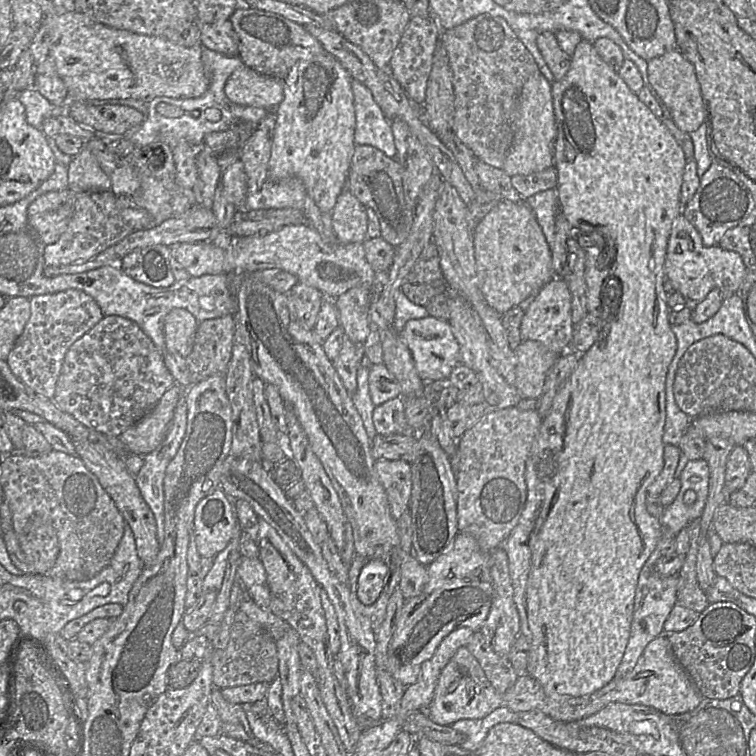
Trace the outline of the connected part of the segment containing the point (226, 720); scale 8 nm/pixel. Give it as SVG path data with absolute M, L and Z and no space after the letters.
M218 688L213 689L210 703L218 711L223 735L241 741L249 741L250 738L255 738L251 732L244 705L227 701Z

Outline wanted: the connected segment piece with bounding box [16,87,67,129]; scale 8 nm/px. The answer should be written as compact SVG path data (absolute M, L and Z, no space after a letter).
M35 87L21 91L16 98L25 108L26 121L36 129L48 117L67 115L67 108L53 106Z

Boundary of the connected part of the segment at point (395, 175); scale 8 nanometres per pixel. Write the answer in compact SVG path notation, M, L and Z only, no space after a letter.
M356 145L350 164L347 188L367 208L372 209L380 224L380 236L393 247L408 236L413 220L413 208L405 198L401 168L394 158L387 157L370 145Z

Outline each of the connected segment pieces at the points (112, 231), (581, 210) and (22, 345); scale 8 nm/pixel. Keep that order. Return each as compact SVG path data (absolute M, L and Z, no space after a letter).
M51 191L37 197L28 208L28 215L52 211L74 198L74 210L66 231L57 241L44 248L45 266L63 266L86 261L115 245L134 230L124 222L117 207L116 196L109 191Z
M582 39L582 41L579 42L579 44L576 46L576 49L574 53L571 56L571 66L566 75L560 79L553 81L552 83L552 100L553 100L553 110L554 110L554 115L555 115L555 124L557 128L557 138L555 142L555 152L554 152L554 162L553 162L553 167L556 168L557 174L558 174L558 180L557 180L557 185L556 185L556 195L557 195L557 201L558 201L558 211L560 210L561 213L564 215L564 217L567 219L569 224L573 227L573 229L587 229L588 231L588 237L586 237L586 244L584 241L581 243L581 247L585 253L586 257L586 263L585 263L585 281L587 284L587 311L588 313L598 317L601 319L601 330L600 330L600 335L599 339L584 353L580 354L580 359L579 362L576 366L576 368L573 370L573 372L570 374L570 376L564 381L564 383L561 385L559 388L558 392L556 393L552 407L550 411L543 417L540 428L537 432L537 435L535 437L535 440L532 444L532 447L530 449L530 452L527 456L526 460L526 471L525 471L525 480L527 484L527 498L525 502L525 507L523 509L523 512L521 513L521 516L517 522L517 524L514 526L514 528L511 530L509 533L508 537L504 540L503 542L503 547L507 553L508 556L508 562L509 562L509 573L511 577L511 583L513 587L513 600L514 603L517 607L518 613L519 613L519 618L520 618L520 634L523 634L526 639L528 644L530 645L530 652L529 652L529 657L528 657L528 674L531 675L533 678L535 678L539 684L541 685L542 689L544 690L545 694L550 697L551 699L554 700L560 700L561 698L564 697L580 697L580 696L586 696L589 694L594 693L597 690L600 690L603 688L605 685L607 685L615 676L617 668L619 664L621 663L621 660L623 658L629 636L630 636L630 629L631 629L631 623L633 619L633 612L634 612L634 598L635 598L635 593L636 593L636 588L638 584L638 579L640 572L642 568L644 567L645 563L647 562L648 558L654 551L654 549L657 546L658 541L660 540L662 536L662 525L660 522L659 518L653 517L646 508L646 499L648 497L647 494L647 489L649 485L657 478L657 476L661 473L664 467L664 447L665 444L663 443L663 432L664 432L664 426L665 426L665 421L666 421L666 397L665 397L665 382L666 382L666 375L668 372L669 365L671 361L673 360L676 350L677 350L677 339L675 334L672 331L672 325L669 322L669 312L670 312L670 307L668 306L666 302L666 294L664 291L664 283L665 283L665 271L664 271L664 264L665 264L665 258L666 258L666 252L667 252L667 245L668 245L668 239L669 235L671 232L671 228L673 225L674 220L676 219L677 216L682 214L682 209L683 205L681 204L680 201L680 190L683 182L683 174L685 170L685 165L687 162L687 159L685 157L685 154L680 147L680 145L677 143L675 138L671 135L669 132L668 128L662 123L662 121L655 116L652 111L638 98L637 94L628 87L628 85L625 83L625 81L619 76L619 74L610 66L608 65L598 54L598 52L595 50L594 46L592 43L589 41Z
M69 289L30 297L31 316L5 359L13 374L35 393L51 398L70 346L103 317L97 302L87 293Z

